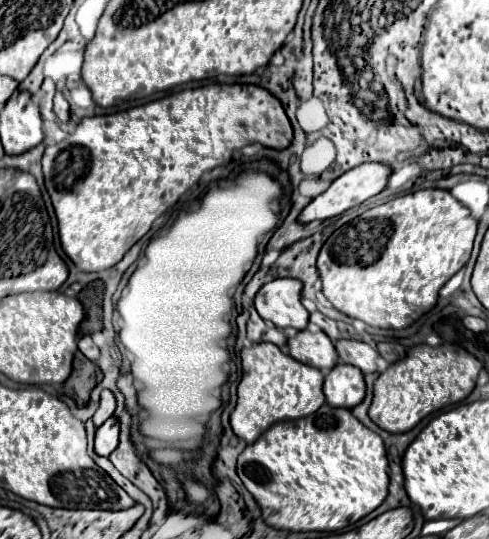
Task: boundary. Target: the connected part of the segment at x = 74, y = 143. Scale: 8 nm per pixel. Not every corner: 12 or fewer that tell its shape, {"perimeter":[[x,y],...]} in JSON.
{"perimeter":[[257,85],[85,117],[43,155],[61,247],[103,271],[199,177],[261,143]]}

